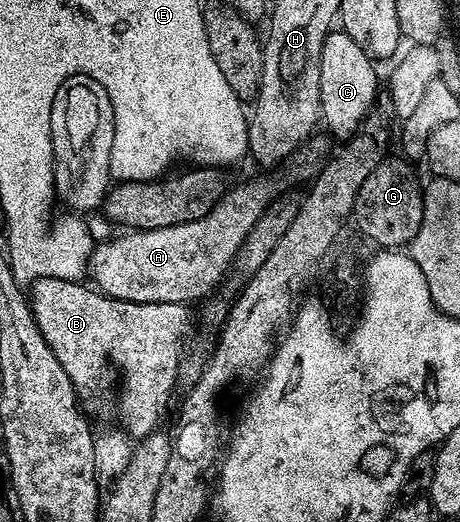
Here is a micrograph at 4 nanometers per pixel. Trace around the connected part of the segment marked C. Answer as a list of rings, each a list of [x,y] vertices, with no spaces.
[[[333,30],[324,39],[320,59],[320,114],[323,123],[328,123],[329,130],[339,138],[351,137],[367,118],[376,100],[375,66],[373,57],[366,55],[362,46],[344,31]]]

